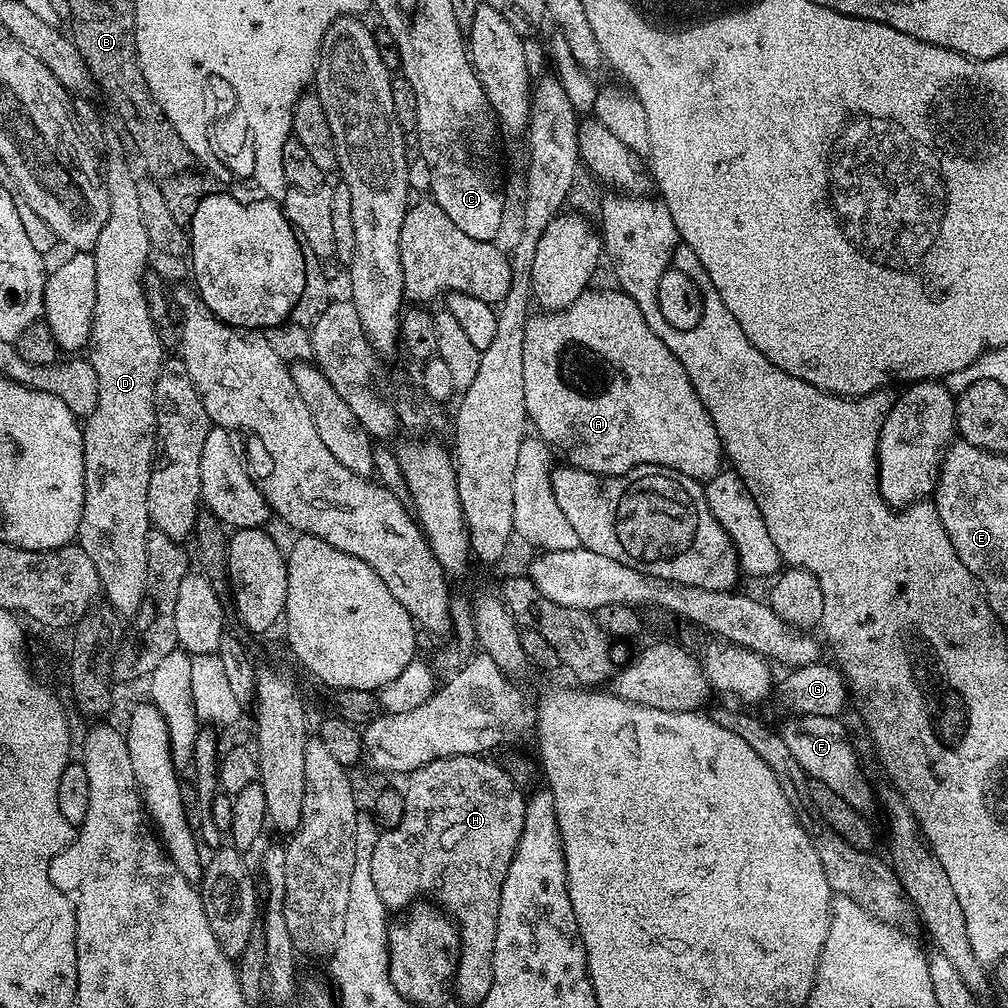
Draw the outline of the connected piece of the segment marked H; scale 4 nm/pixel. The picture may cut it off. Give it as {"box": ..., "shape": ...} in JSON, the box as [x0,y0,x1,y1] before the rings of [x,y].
{"box":[370,754,526,1006],"shape":[[[480,754],[447,756],[414,770],[407,777],[408,788],[403,789],[402,818],[397,824],[381,831],[374,846],[374,858],[370,858],[374,886],[389,910],[404,910],[421,898],[435,898],[439,907],[455,920],[460,930],[460,963],[456,966],[454,992],[460,995],[462,1003],[472,1006],[479,1006],[486,994],[490,994],[502,886],[522,838],[522,826],[526,818],[525,789],[513,780],[507,767],[500,765],[499,768],[488,759],[492,758]]]}

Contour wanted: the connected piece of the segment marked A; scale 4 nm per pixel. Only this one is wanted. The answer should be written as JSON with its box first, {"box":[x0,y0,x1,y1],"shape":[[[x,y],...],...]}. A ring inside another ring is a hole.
{"box":[522,290,725,482],"shape":[[[585,290],[573,304],[560,311],[545,311],[542,316],[533,315],[525,327],[525,344],[522,350],[522,382],[525,383],[525,410],[531,427],[536,427],[535,435],[540,437],[553,449],[561,448],[569,465],[593,472],[599,476],[617,476],[629,472],[643,464],[657,464],[663,468],[673,468],[690,478],[701,482],[712,480],[721,472],[725,463],[724,448],[718,438],[718,428],[710,418],[706,406],[702,406],[702,398],[694,390],[682,362],[678,362],[672,353],[669,341],[663,335],[655,332],[649,320],[642,316],[642,312],[634,299],[621,290],[614,292],[592,292]]]}

